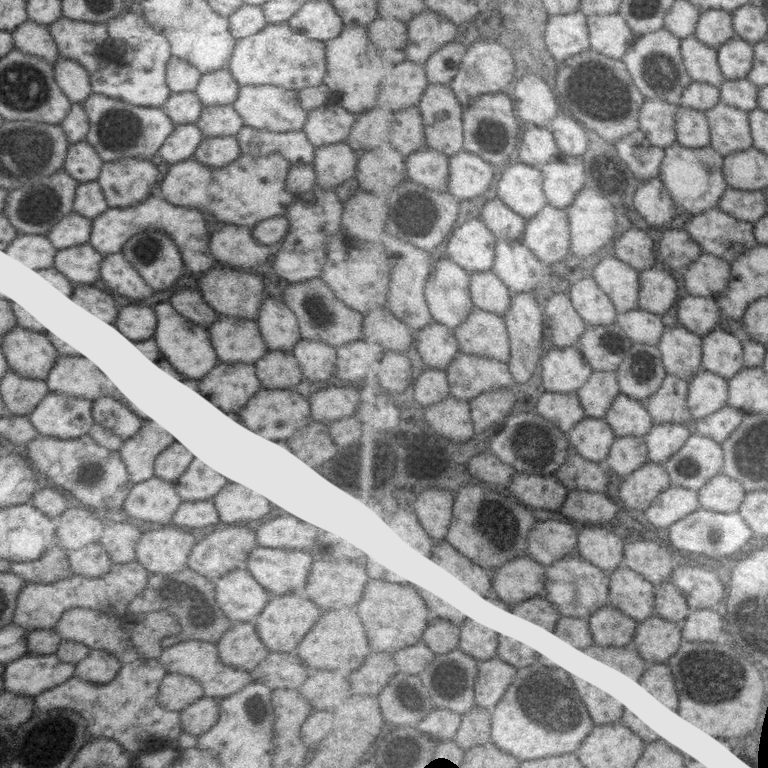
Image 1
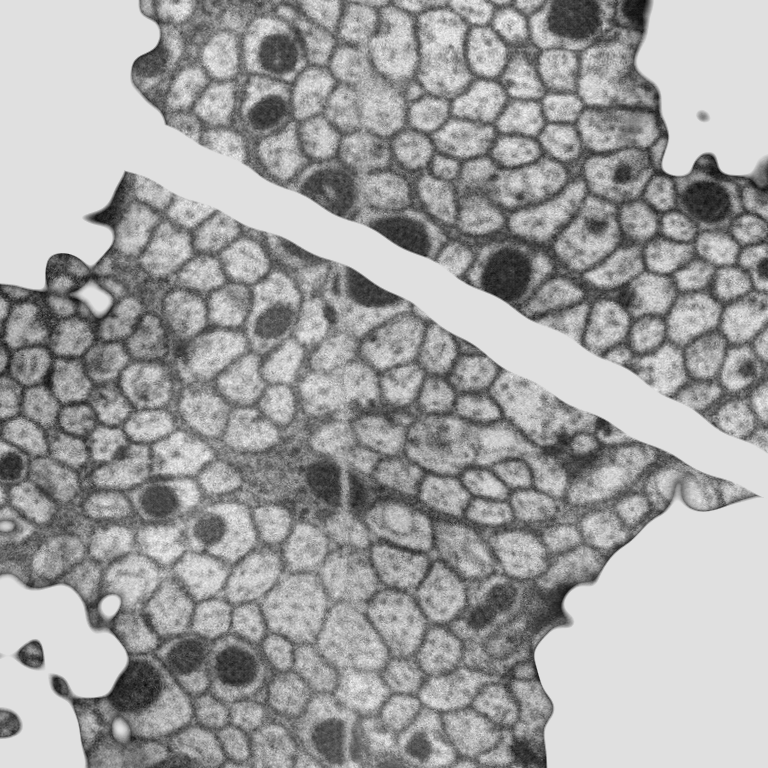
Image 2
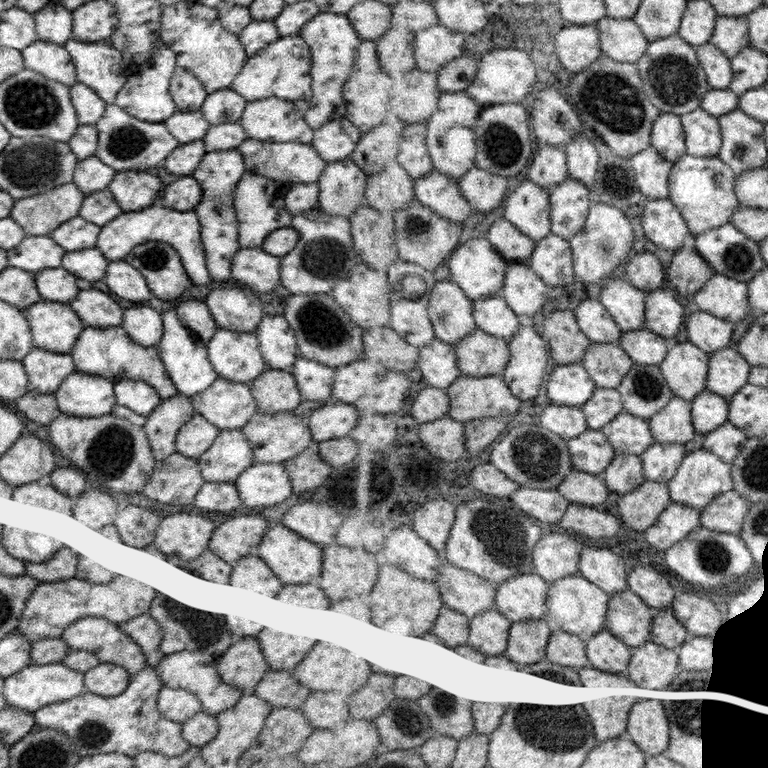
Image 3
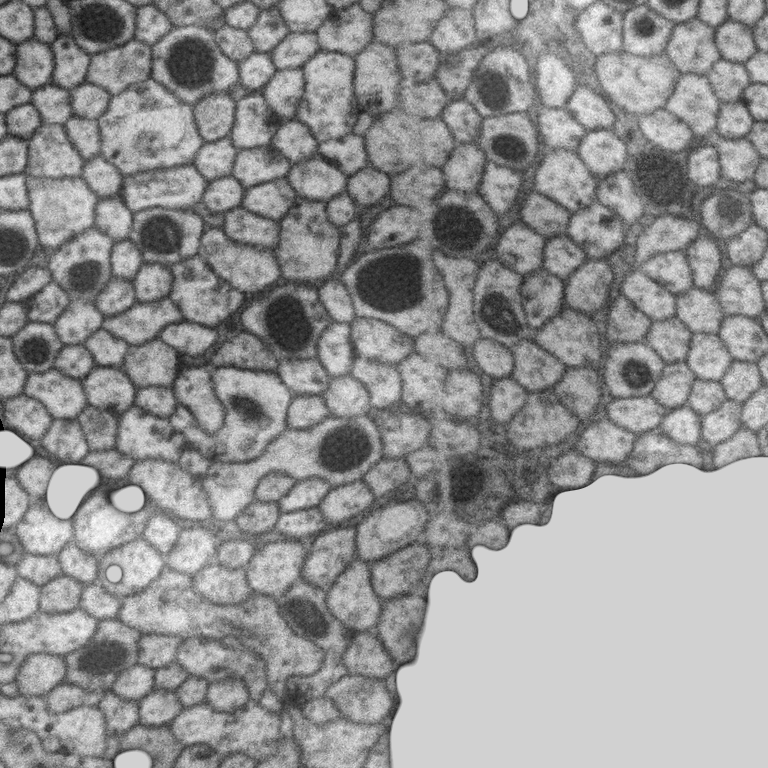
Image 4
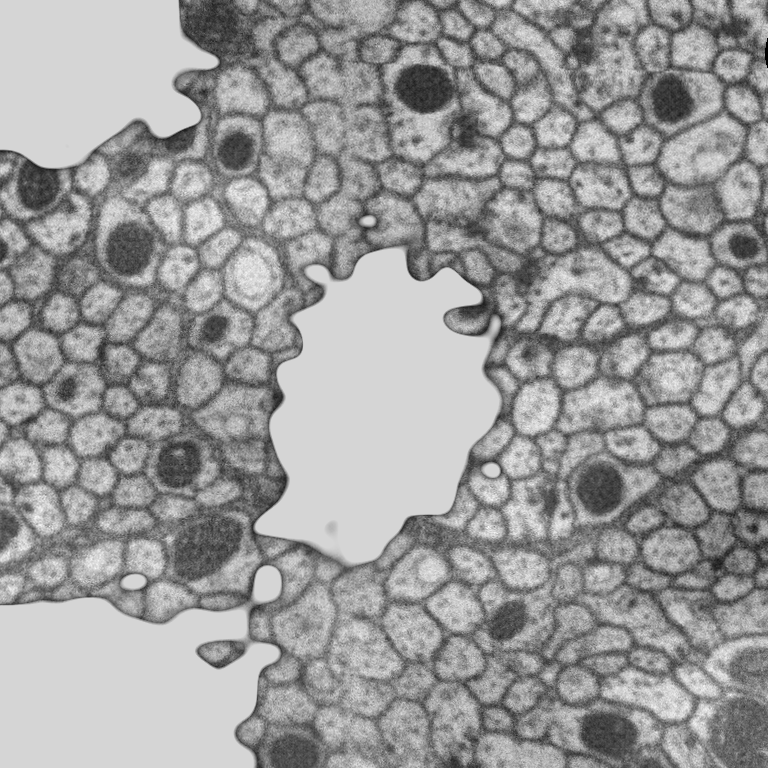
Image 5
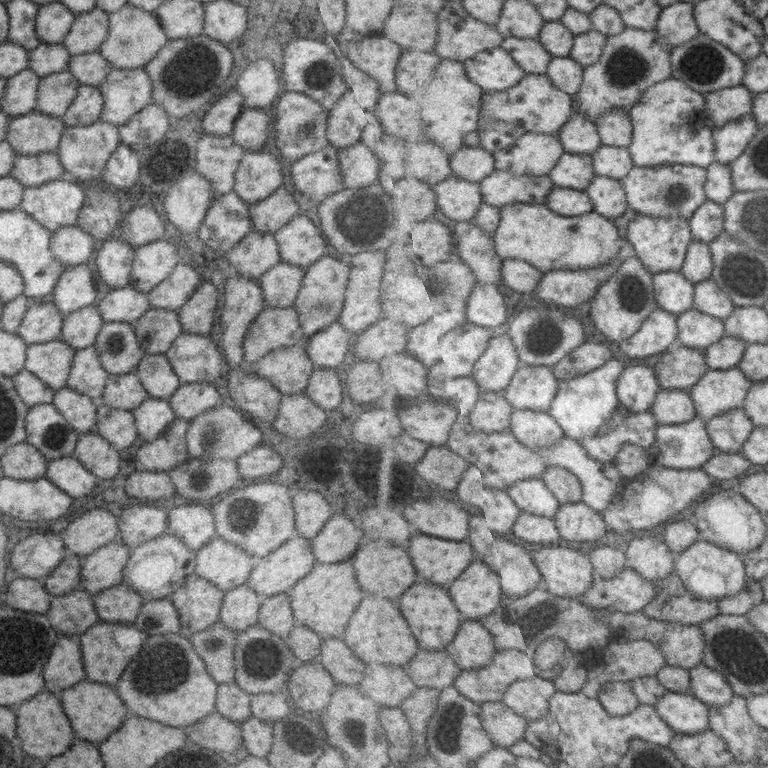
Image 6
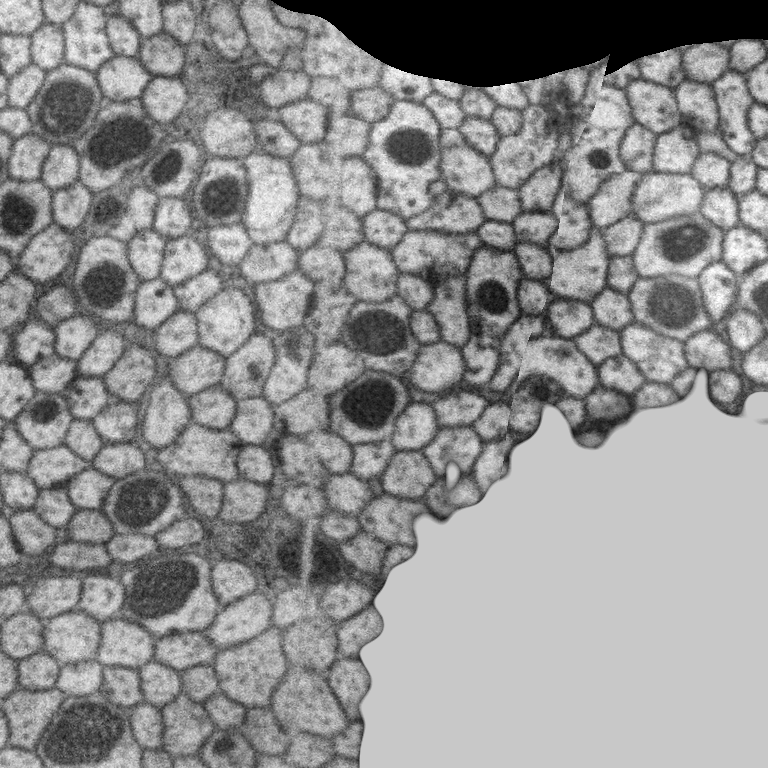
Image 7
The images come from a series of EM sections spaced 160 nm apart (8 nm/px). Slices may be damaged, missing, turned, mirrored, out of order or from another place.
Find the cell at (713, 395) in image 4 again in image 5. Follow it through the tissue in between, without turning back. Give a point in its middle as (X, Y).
(91, 437)

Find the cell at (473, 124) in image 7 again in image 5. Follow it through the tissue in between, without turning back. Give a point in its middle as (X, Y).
(498, 81)

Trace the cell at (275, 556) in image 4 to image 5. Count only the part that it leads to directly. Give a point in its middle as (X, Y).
(517, 569)

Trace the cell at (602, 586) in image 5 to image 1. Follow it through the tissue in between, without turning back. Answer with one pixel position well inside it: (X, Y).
(91, 561)

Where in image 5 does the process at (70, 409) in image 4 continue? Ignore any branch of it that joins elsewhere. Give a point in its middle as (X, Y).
(718, 382)

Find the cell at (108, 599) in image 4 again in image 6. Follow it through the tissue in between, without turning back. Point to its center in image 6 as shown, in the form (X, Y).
(742, 604)

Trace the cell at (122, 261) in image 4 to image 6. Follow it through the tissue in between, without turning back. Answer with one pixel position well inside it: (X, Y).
(697, 267)

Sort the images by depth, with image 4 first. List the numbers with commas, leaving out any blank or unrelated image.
4, 2, 6, 1, 3, 7, 5

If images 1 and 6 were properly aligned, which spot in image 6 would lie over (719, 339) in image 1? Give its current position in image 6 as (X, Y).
(44, 313)

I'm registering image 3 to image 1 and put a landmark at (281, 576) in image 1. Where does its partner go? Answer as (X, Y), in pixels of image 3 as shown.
(297, 558)

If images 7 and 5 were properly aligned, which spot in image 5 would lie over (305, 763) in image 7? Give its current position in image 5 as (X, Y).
(362, 706)

